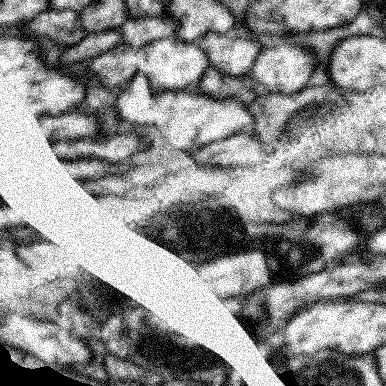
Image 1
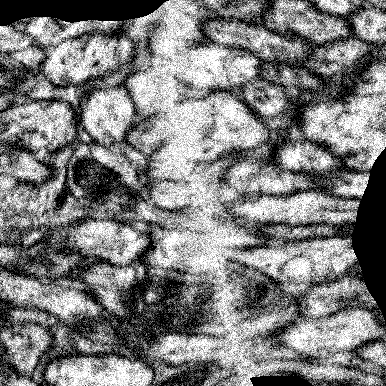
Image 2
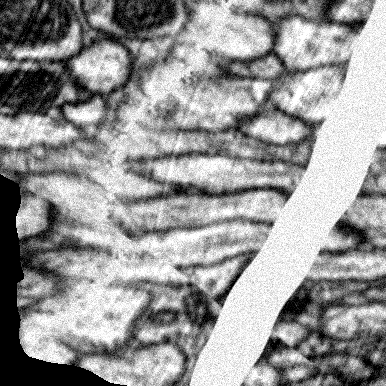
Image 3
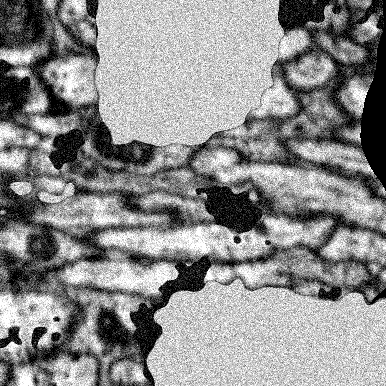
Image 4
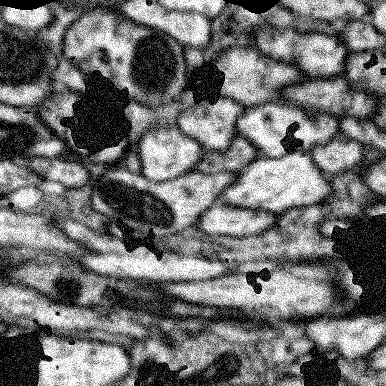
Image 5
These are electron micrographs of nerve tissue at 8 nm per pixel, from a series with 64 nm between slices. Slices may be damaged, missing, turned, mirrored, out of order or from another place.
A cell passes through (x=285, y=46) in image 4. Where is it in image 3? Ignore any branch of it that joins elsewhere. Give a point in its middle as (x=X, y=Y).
(x=303, y=44)

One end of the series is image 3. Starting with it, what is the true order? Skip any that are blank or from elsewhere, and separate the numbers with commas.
3, 4, 5, 1, 2

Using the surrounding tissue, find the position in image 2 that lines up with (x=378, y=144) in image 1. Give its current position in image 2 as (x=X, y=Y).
(x=25, y=211)

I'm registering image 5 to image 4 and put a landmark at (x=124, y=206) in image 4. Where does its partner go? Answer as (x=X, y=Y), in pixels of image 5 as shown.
(x=144, y=258)

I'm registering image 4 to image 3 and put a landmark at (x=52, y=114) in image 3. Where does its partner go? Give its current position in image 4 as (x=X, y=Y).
(x=32, y=123)

